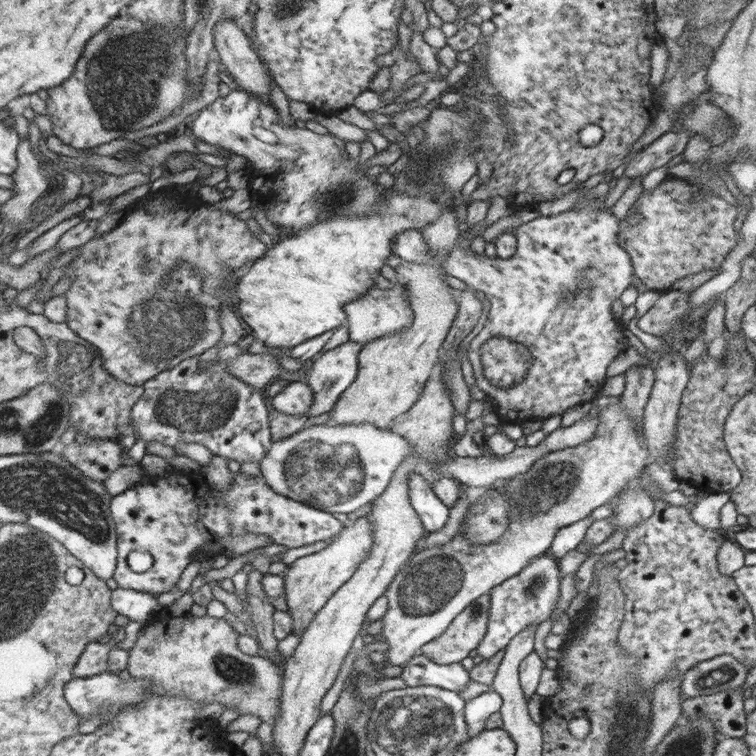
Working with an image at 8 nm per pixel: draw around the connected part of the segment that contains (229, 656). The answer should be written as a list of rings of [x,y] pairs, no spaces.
[[[210,615],[181,617],[164,616],[147,623],[139,632],[137,642],[131,649],[129,671],[138,678],[151,678],[159,696],[186,695],[206,703],[220,702],[225,709],[237,708],[239,714],[258,715],[262,722],[276,724],[280,720],[283,698],[283,674],[272,660],[262,654],[250,656],[238,648],[239,633],[223,618]]]

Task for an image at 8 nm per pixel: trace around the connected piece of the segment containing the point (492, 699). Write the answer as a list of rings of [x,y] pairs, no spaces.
[[[494,690],[468,700],[467,723],[469,738],[467,740],[482,732],[485,729],[486,720],[494,712],[499,712],[500,708],[502,708],[502,695]]]

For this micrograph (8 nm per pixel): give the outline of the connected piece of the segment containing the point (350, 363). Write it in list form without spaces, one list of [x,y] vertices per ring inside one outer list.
[[[347,341],[333,349],[319,354],[314,358],[312,368],[308,371],[307,383],[314,391],[314,404],[310,406],[310,410],[306,412],[304,417],[318,416],[331,412],[340,398],[340,395],[346,390],[357,375],[358,355],[363,345],[354,341]]]

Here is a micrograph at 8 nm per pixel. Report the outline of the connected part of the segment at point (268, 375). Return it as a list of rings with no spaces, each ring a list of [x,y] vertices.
[[[248,351],[232,359],[228,369],[240,380],[258,388],[267,387],[284,374],[277,356]]]

